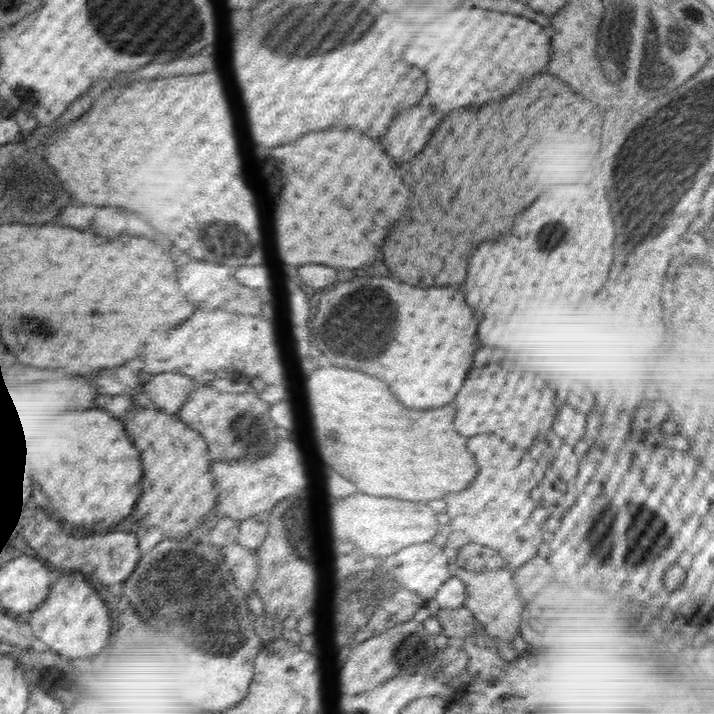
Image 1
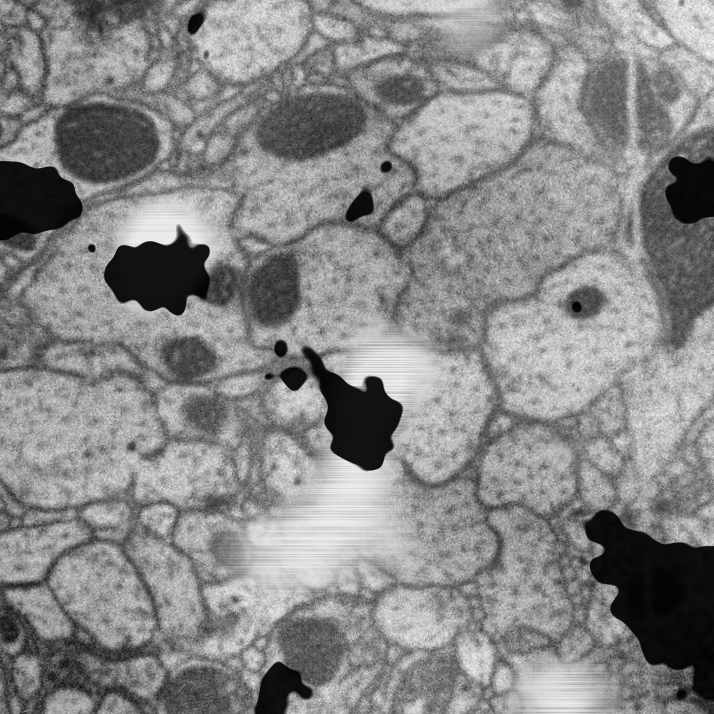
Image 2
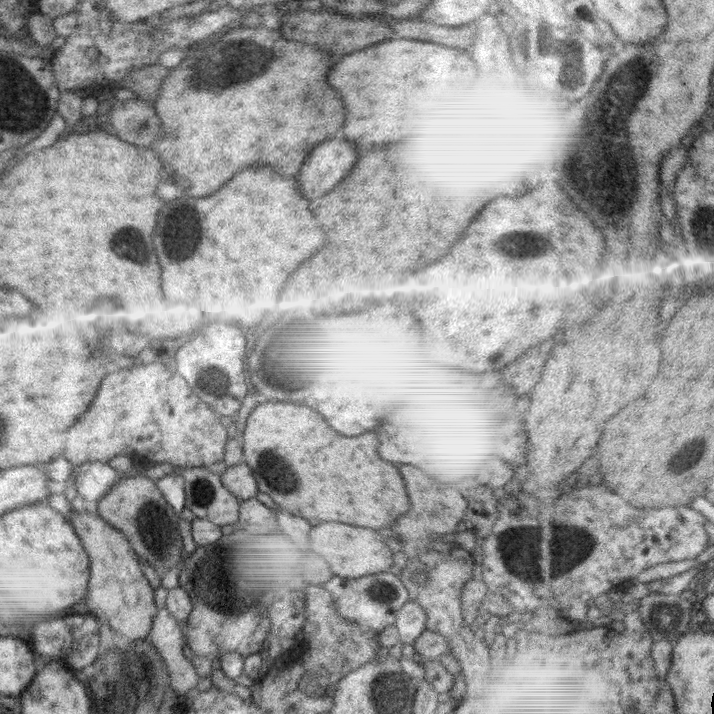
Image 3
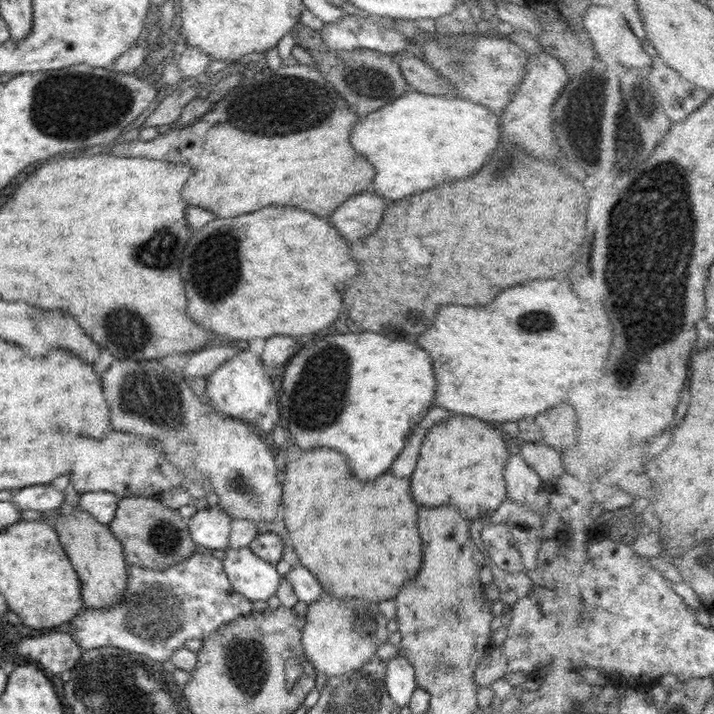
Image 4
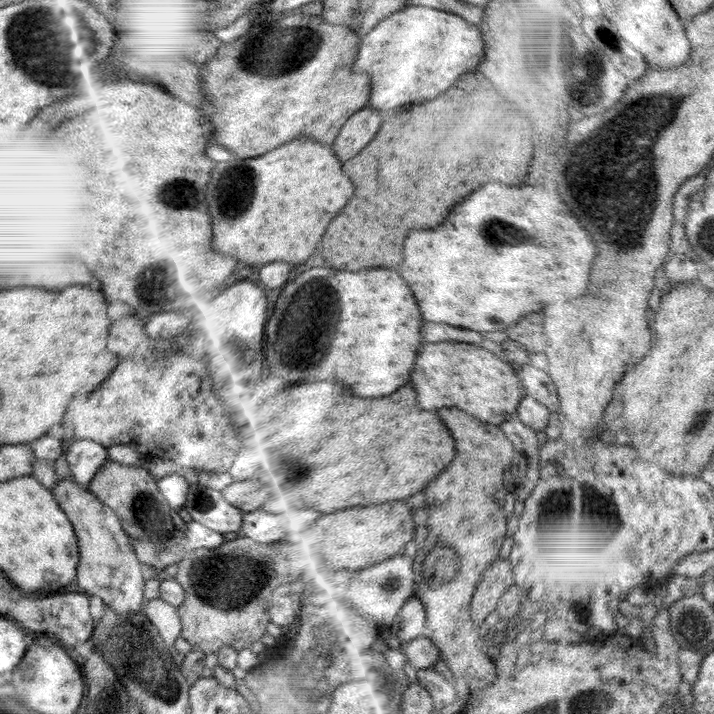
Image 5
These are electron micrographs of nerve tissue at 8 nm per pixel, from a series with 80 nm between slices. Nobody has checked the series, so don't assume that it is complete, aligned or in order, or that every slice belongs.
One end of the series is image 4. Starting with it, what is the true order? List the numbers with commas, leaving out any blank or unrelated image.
4, 2, 1, 5, 3

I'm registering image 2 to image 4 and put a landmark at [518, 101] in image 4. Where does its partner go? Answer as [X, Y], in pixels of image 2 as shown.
[542, 87]

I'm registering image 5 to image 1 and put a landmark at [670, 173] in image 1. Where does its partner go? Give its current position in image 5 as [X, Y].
[630, 196]

